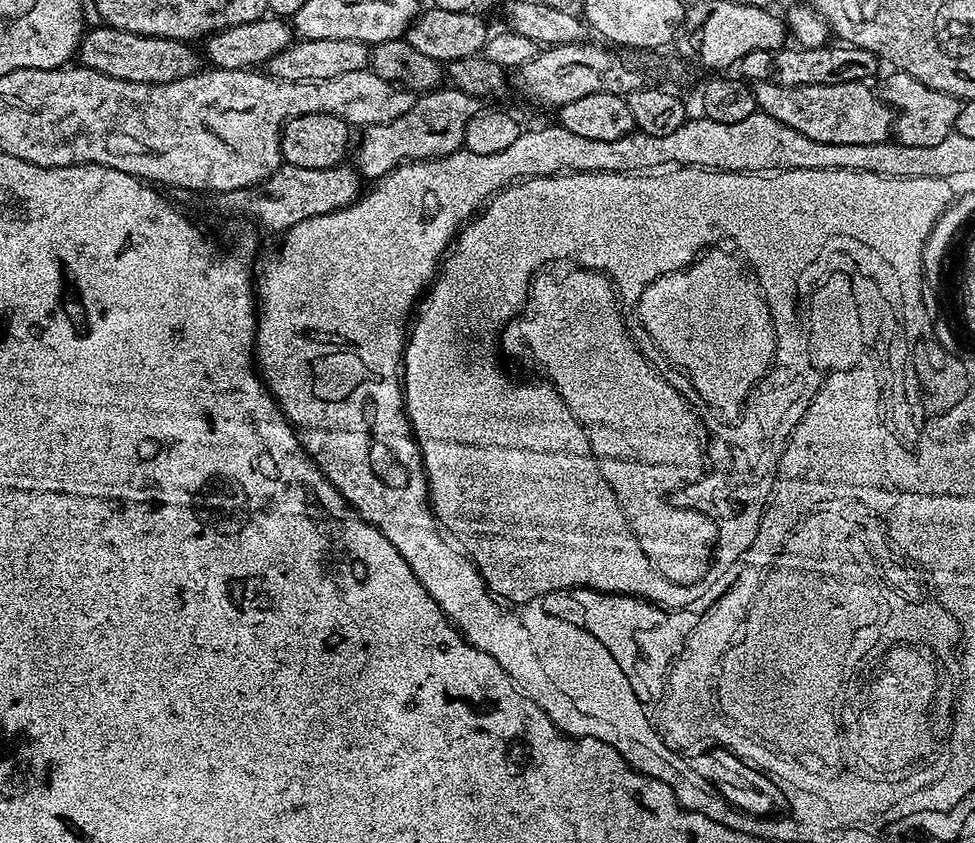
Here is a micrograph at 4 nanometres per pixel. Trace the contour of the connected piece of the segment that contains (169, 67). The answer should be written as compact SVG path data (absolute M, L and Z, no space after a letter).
M89 27L80 38L78 60L90 70L98 70L110 78L122 78L126 82L143 84L165 84L182 78L190 78L201 71L202 56L191 43L157 36L139 36L133 32L123 32L117 28Z

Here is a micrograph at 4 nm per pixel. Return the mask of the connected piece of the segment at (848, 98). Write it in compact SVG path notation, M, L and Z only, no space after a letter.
M771 79L759 81L755 85L756 106L770 118L814 138L814 142L830 142L838 146L862 146L863 144L882 144L893 135L894 113L875 91L868 89L867 83L842 82L841 84L819 84L818 86L778 86Z

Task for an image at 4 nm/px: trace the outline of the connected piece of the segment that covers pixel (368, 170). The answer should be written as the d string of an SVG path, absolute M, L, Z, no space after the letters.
M441 86L417 95L414 106L410 106L402 118L394 118L394 122L385 124L370 124L363 129L364 137L360 145L354 148L354 167L365 181L375 182L400 164L411 164L414 160L433 160L439 156L448 156L451 152L459 152L466 126L477 111L477 97L455 86Z

